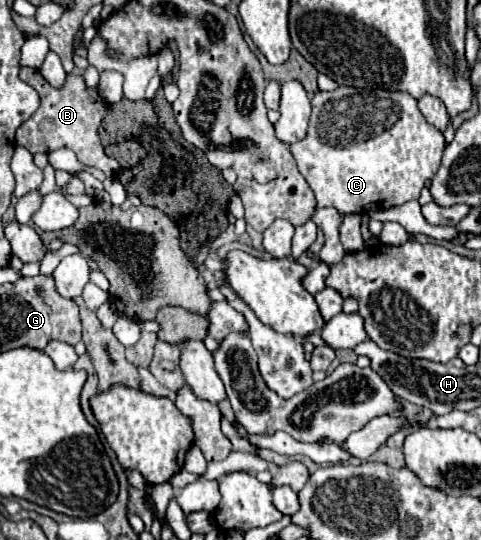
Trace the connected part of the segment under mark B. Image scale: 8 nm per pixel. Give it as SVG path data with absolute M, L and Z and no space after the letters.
M20 68L20 78L40 94L40 108L34 112L34 116L30 120L26 120L16 130L16 142L20 146L30 150L32 154L52 152L52 150L66 146L66 148L74 150L76 156L86 166L94 166L94 168L102 170L106 176L114 176L116 172L122 170L122 166L116 158L110 158L104 154L104 148L98 138L98 126L104 118L104 100L100 98L100 94L96 90L86 88L82 76L68 74L62 88L52 88L36 68Z

